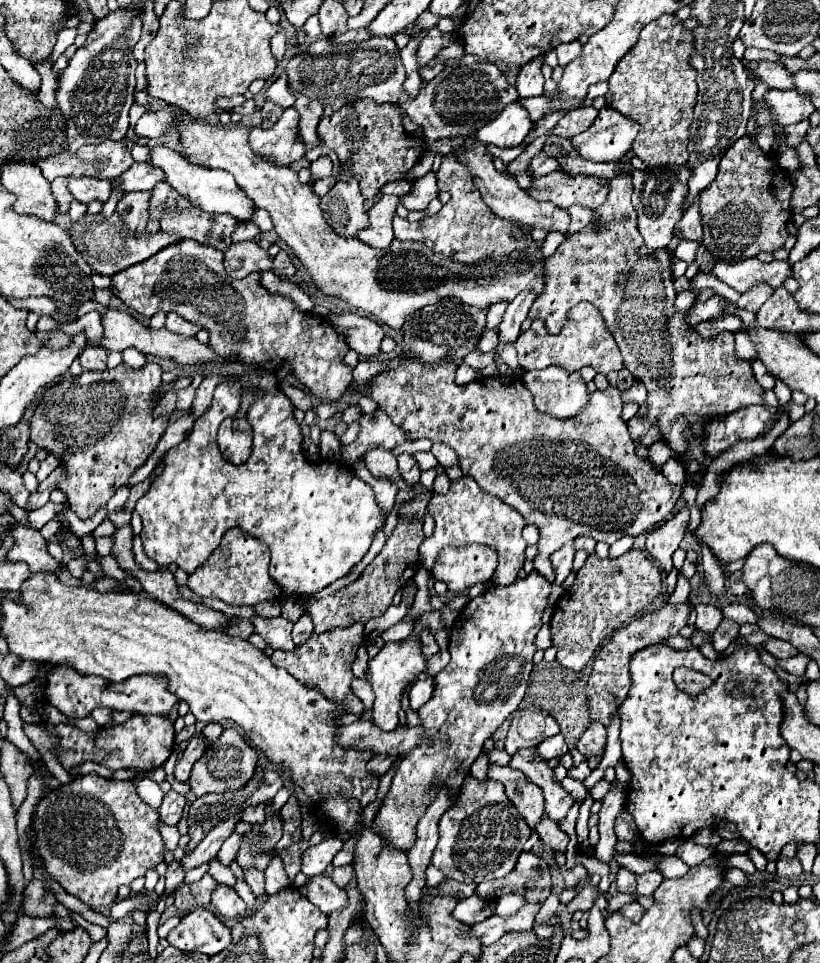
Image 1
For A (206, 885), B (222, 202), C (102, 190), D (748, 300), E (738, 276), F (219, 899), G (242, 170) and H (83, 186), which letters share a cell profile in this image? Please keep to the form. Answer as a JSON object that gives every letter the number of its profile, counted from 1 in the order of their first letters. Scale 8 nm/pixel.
{"A":1,"B":2,"C":3,"D":4,"E":5,"F":6,"G":7,"H":3}

